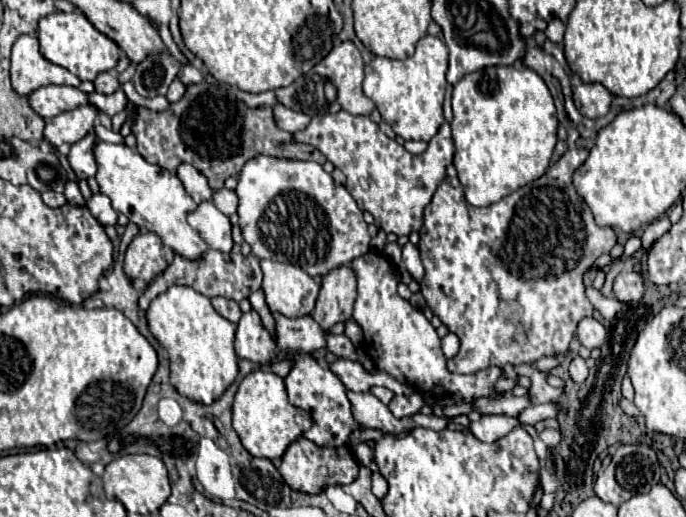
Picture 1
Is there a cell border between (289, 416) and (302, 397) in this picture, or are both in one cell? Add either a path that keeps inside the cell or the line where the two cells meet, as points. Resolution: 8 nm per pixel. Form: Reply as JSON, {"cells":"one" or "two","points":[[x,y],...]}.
{"cells":"two","points":[[284,378],[290,402],[294,406],[304,409],[312,419],[312,427],[305,431],[304,436]]}

